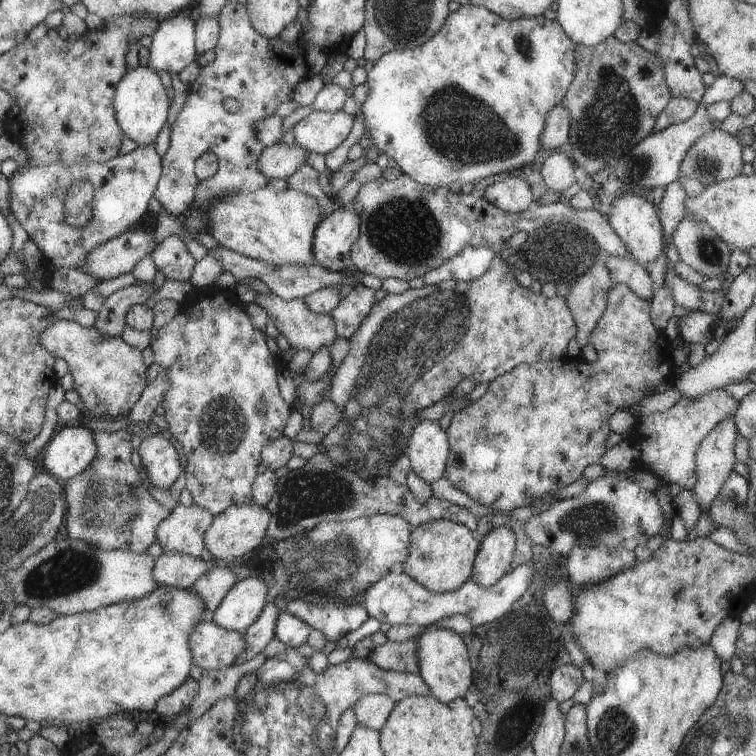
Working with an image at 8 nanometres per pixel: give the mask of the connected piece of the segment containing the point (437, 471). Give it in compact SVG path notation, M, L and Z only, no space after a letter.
M430 420L420 421L412 434L410 444L406 451L406 455L411 463L411 470L416 472L416 475L420 476L421 480L426 480L430 485L432 482L436 482L440 478L445 477L444 466L447 466L447 461L449 460L448 452L451 452L451 448L448 448L448 440L449 437L438 426L438 423Z

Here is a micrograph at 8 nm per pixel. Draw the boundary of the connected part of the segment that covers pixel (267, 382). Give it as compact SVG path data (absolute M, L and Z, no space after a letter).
M216 287L195 288L181 312L160 328L158 338L151 342L160 374L170 383L161 404L169 425L166 433L178 442L182 454L186 454L186 488L190 490L194 503L206 508L213 516L222 514L232 504L253 502L260 452L264 446L284 435L290 414L288 404L280 396L278 364L274 362L277 358L272 356L266 344L266 334L252 324L252 318L244 312L240 302L228 298Z

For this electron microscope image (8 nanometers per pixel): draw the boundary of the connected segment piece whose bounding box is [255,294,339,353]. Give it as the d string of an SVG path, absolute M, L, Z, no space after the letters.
M259 294L255 302L266 310L269 318L274 320L281 334L295 349L310 350L311 353L315 353L324 346L331 347L339 337L332 316L329 313L312 313L303 299L286 301L274 294L270 296Z

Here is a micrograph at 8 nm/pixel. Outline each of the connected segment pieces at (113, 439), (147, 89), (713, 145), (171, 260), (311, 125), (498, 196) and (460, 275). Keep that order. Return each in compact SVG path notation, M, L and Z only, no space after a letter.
M128 428L118 432L96 431L93 432L95 443L98 445L98 456L86 470L80 472L69 482L68 487L68 524L67 537L70 540L80 539L92 544L94 548L112 550L122 549L128 552L144 553L152 548L152 543L157 539L159 524L171 515L171 510L158 504L150 490L140 482L140 476L132 464L133 456L130 446L130 432Z
M138 65L136 68L128 70L119 82L119 86L116 87L115 116L121 128L123 128L124 135L130 140L134 140L138 146L155 144L158 133L166 124L168 104L170 104L168 94L164 90L158 74L148 66Z
M712 129L700 136L684 155L679 174L700 180L706 188L740 175L744 147L736 135Z
M169 235L156 245L151 253L156 269L162 272L166 279L187 282L191 278L197 261L187 250L184 241L179 236Z
M342 109L336 112L314 111L294 125L294 140L300 148L328 154L348 136L354 118Z
M513 174L506 180L498 180L490 184L484 190L483 196L498 208L504 209L504 212L509 213L518 214L534 206L530 184Z
M490 246L464 248L439 268L429 271L424 276L426 285L436 285L447 281L469 282L480 279L495 259L495 250Z

